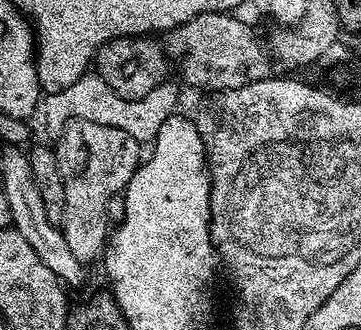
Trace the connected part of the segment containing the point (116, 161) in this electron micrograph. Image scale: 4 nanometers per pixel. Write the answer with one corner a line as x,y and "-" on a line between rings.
76,118
66,125
57,135
56,142
58,167
64,180
64,216
60,229
77,260
91,264
103,257
108,241
106,213
110,210
110,201
125,191
139,168
140,143
120,128
83,118

